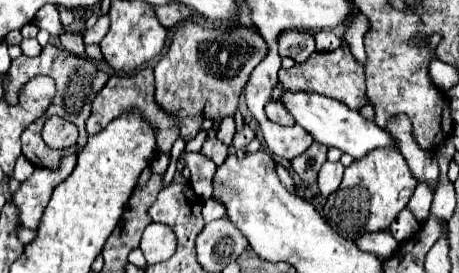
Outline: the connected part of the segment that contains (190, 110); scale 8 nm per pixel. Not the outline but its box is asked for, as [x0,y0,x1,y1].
[154,22,266,140]

